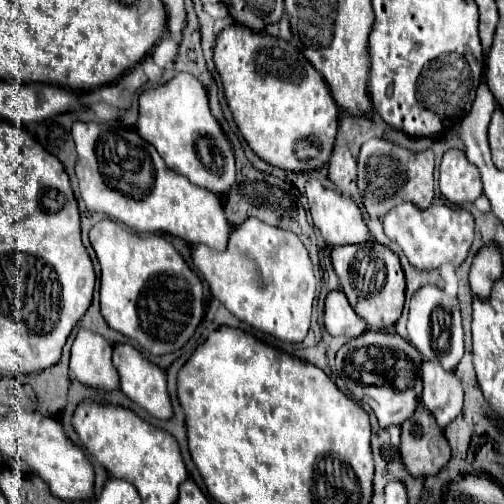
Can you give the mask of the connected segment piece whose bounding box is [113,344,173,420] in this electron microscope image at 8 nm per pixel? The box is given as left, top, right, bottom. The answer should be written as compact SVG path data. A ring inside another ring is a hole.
M117 344L113 350L113 364L119 372L119 382L121 382L121 390L143 410L147 410L151 416L167 420L173 416L173 408L169 402L169 394L167 394L167 378L165 378L165 370L161 370L159 366L155 366L153 362L149 362L139 350L135 350L131 344Z

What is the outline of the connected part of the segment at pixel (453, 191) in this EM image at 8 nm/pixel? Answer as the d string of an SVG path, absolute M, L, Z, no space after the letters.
M451 148L445 152L439 168L439 188L453 204L475 202L483 194L481 172L477 172L477 166L469 164L463 150Z

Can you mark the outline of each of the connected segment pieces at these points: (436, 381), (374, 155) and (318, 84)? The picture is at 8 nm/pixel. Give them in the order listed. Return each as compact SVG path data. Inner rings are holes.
M423 362L423 396L421 404L435 416L441 428L447 428L463 408L463 390L451 372L445 372L437 362Z
M369 140L357 158L357 188L371 218L383 218L397 204L411 202L425 210L433 202L433 154L411 152L389 140Z
M231 24L217 34L213 60L235 124L261 160L287 172L313 172L327 166L339 128L339 106L323 76L297 46Z

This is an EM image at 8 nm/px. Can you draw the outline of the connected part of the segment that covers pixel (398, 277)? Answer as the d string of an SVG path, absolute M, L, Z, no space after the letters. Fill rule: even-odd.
M369 240L365 244L333 248L331 262L339 276L341 290L353 310L357 310L357 316L361 316L369 328L389 330L399 320L405 302L405 274L399 258L379 242Z

